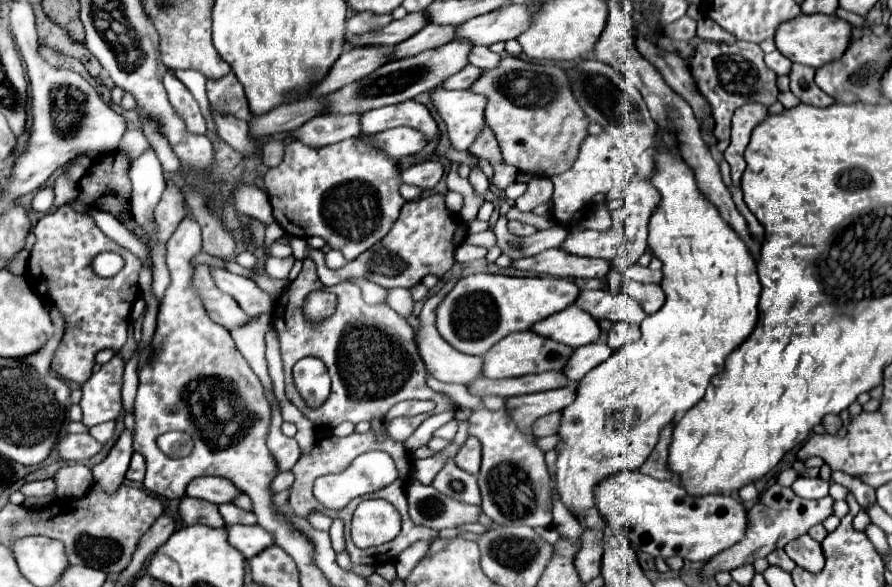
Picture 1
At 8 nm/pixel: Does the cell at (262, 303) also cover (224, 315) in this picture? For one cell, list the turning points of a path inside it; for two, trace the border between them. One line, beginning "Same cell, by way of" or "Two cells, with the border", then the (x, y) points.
Two cells, with the border (210, 265), (210, 272), (212, 272), (212, 278), (216, 286), (222, 292), (232, 296), (238, 302), (238, 306), (249, 316), (250, 320)

